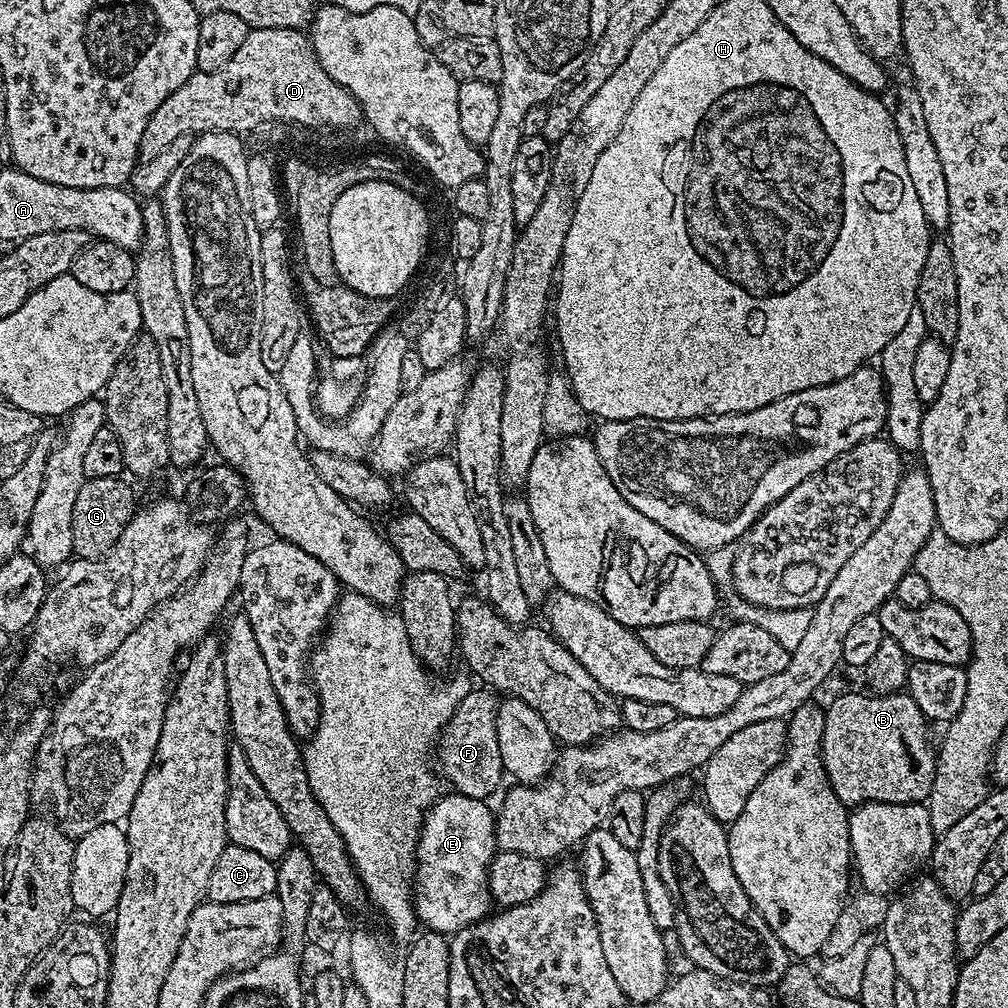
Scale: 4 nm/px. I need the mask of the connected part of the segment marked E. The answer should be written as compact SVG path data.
M459 794L441 795L440 799L424 814L420 836L416 840L414 857L414 883L411 885L411 906L416 911L417 921L427 931L451 934L478 922L489 915L493 907L488 895L488 864L496 855L496 822L493 809L478 798Z

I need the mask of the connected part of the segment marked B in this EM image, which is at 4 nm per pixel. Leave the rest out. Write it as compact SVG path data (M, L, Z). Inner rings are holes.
M845 690L839 694L833 695L832 705L823 709L824 713L824 729L820 735L820 743L818 745L818 755L822 761L822 767L826 772L826 778L830 782L830 786L834 790L834 794L838 794L838 798L846 806L855 806L858 804L869 804L870 802L886 802L887 804L924 804L928 799L932 783L934 782L934 774L936 773L936 758L934 748L928 745L928 732L926 721L922 710L918 710L918 702L914 702L914 698L909 696L907 691L892 692L888 696L878 696L875 694L867 694L863 696L860 692L851 692Z

